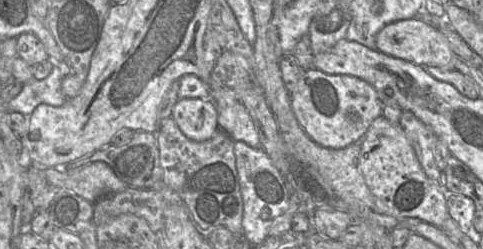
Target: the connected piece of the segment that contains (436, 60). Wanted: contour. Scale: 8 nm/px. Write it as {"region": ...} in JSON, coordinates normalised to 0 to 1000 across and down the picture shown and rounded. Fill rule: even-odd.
{"region":[[[870,68],[826,80],[795,104],[778,141],[778,201],[805,225],[836,237],[874,269],[940,277],[946,229],[936,205],[923,145],[888,84]]]}

